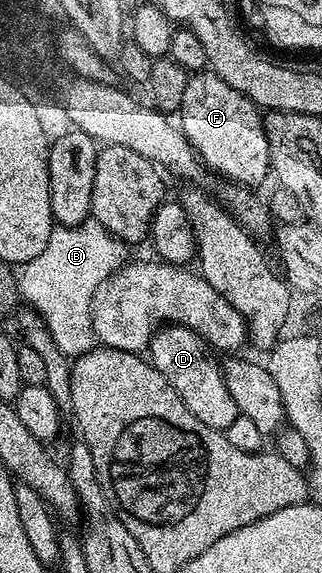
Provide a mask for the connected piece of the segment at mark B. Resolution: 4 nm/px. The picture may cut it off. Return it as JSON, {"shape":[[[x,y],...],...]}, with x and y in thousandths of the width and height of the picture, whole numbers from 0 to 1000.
{"shape":[[[283,379],[267,389],[248,389],[230,396],[168,394],[158,421],[146,421],[134,442],[121,442],[121,449],[109,449],[62,468],[62,520],[75,527],[81,522],[90,527],[81,531],[127,551],[127,558],[146,567],[158,588],[171,592],[171,602],[196,618],[236,623],[289,611],[295,604],[289,581],[292,520],[323,494],[388,464],[404,450],[401,438],[404,433],[379,417],[363,417],[345,407],[332,407],[332,400],[320,400],[320,393],[307,393]]]}

